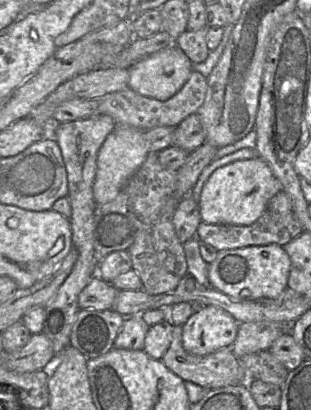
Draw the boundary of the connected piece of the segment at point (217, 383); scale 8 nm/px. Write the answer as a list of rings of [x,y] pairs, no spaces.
[[[175,325],[172,332],[172,341],[161,361],[184,381],[195,383],[205,390],[212,390],[232,386],[244,382],[244,368],[231,348],[222,348],[206,356],[188,353],[182,344],[183,326]]]

